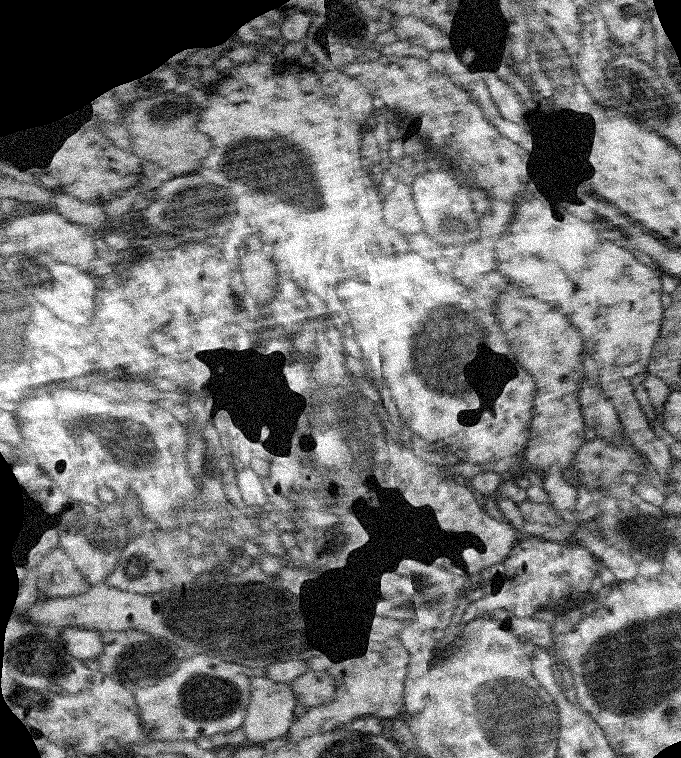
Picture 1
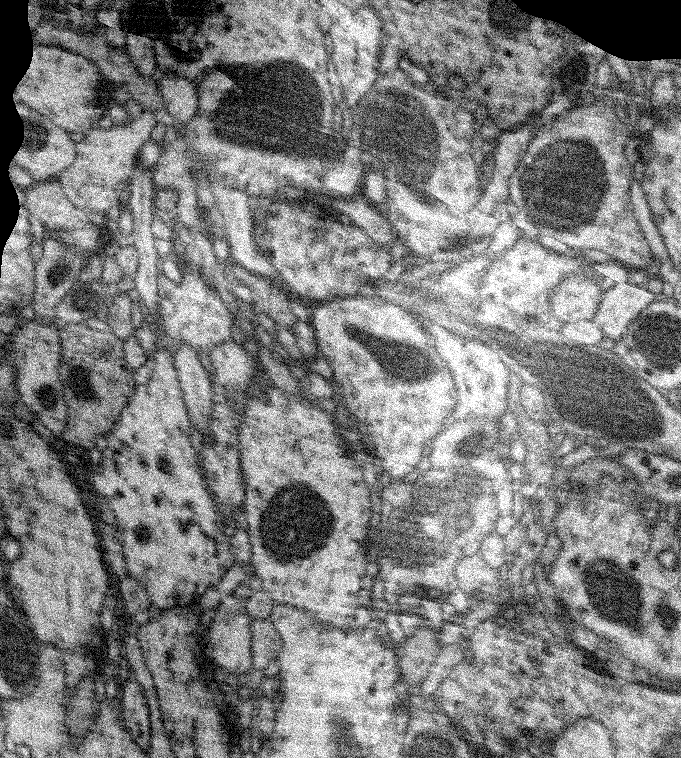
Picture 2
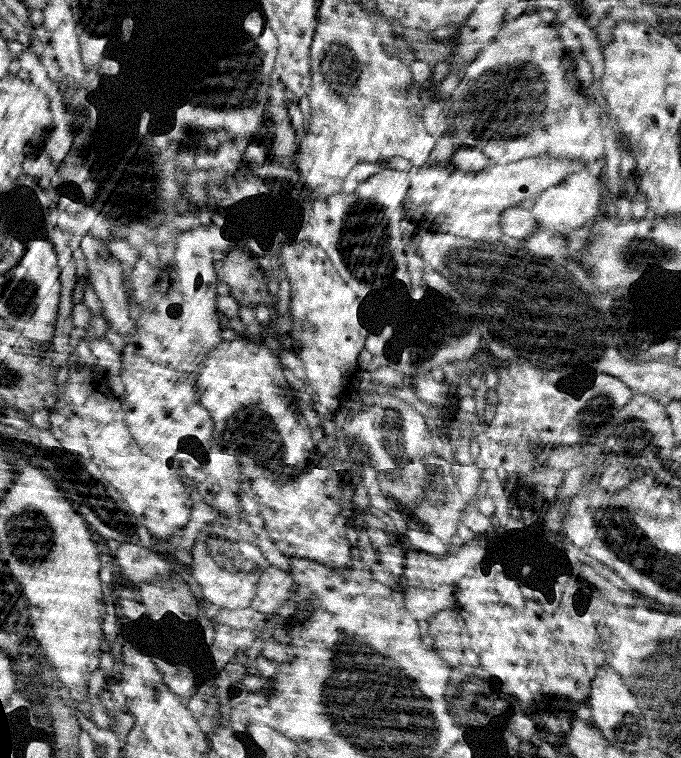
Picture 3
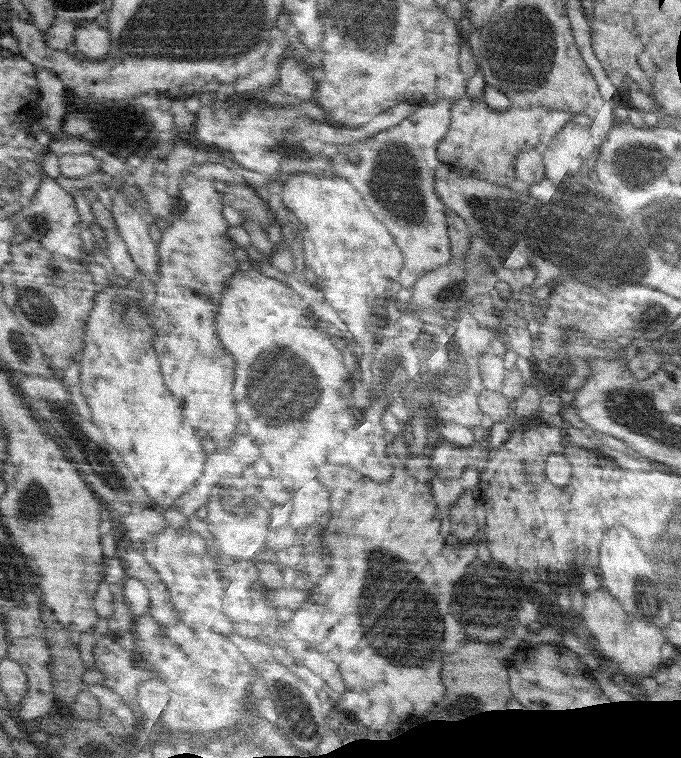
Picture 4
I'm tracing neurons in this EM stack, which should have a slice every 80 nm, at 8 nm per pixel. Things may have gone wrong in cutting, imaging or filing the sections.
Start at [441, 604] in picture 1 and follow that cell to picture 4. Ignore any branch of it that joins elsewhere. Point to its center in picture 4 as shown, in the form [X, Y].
[397, 171]

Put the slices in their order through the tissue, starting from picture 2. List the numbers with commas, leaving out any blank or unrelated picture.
2, 1, 4, 3

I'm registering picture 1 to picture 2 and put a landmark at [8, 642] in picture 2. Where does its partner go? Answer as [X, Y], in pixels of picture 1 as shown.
[648, 102]

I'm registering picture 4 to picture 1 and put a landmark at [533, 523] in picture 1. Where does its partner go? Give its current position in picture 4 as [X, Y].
[244, 190]

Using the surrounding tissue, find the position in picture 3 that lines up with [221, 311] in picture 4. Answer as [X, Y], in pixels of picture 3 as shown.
[197, 378]

